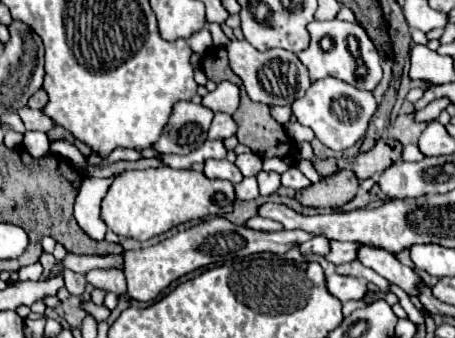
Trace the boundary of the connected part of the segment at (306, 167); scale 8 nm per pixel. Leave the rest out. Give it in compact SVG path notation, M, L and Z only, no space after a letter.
M300 159L297 160L295 165L303 172L303 174L305 174L305 176L307 176L307 178L309 178L309 180L311 180L312 183L316 183L320 180L321 176L319 176L318 172L313 167L311 161Z

